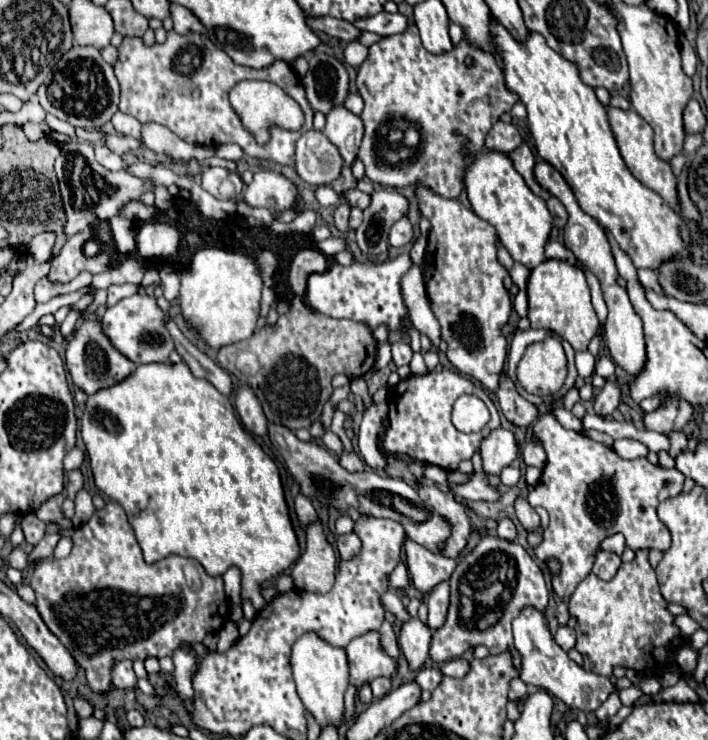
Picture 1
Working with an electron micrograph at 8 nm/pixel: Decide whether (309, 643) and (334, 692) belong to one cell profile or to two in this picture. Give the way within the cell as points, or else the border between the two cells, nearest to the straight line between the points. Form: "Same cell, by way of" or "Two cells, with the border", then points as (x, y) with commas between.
Same cell, by way of (312, 658)

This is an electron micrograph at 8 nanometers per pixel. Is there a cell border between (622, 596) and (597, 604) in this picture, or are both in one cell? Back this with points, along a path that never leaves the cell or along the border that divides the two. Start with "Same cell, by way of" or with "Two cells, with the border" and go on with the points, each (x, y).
Same cell, by way of (616, 606)

